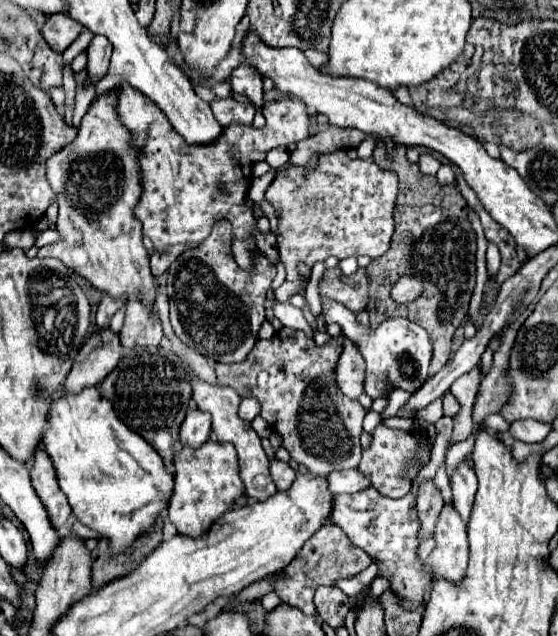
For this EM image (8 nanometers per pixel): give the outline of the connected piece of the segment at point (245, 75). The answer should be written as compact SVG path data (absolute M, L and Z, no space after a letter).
M247 63L239 65L233 73L231 73L231 87L235 93L245 95L251 103L255 103L257 107L263 105L263 79L259 77L259 73L255 73L255 69L251 69Z

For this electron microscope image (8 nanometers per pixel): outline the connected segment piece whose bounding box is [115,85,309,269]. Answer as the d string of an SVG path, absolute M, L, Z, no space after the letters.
M119 85L115 93L117 115L121 125L129 129L131 145L139 157L143 193L133 213L143 225L143 235L153 241L155 249L175 243L193 243L207 239L215 221L227 219L233 231L233 257L241 267L253 267L255 243L249 233L255 225L255 217L253 211L243 205L253 179L251 169L257 161L265 161L271 149L281 145L291 147L309 137L309 111L303 107L303 101L293 97L269 101L263 105L265 127L227 125L215 145L187 145L149 97L143 97L143 93L131 89L131 85Z

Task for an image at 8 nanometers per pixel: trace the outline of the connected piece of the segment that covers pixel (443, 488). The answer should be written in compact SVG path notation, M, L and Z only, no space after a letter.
M445 460L443 461L436 475L434 476L433 481L437 485L438 489L441 491L444 503L451 503L452 492L450 487L450 480L446 473Z

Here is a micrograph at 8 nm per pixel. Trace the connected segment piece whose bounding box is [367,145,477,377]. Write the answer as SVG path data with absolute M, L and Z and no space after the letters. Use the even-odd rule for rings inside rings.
M377 145L373 157L379 167L391 169L399 177L399 195L393 213L395 233L391 247L383 257L377 257L369 267L367 275L371 281L369 291L369 323L377 327L385 319L405 317L419 323L423 329L431 331L433 359L429 367L429 377L435 375L451 357L451 337L455 329L463 323L469 299L475 289L475 233L467 219L467 201L457 191L455 185L439 185L435 175L423 175L417 163L409 163L405 157L405 147L397 145L395 155L387 153L385 145ZM411 275L419 277L425 285L423 295L407 305L399 305L391 299L389 291L399 277Z

